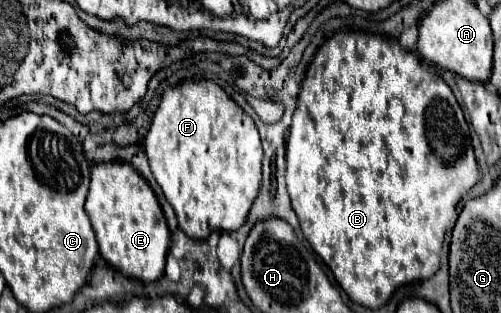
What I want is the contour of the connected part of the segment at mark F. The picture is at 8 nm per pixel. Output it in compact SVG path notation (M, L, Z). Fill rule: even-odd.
M185 81L169 87L153 115L149 135L145 137L145 153L151 171L173 205L179 227L191 239L207 239L213 231L237 231L249 215L253 201L261 189L261 141L253 119L213 81Z

